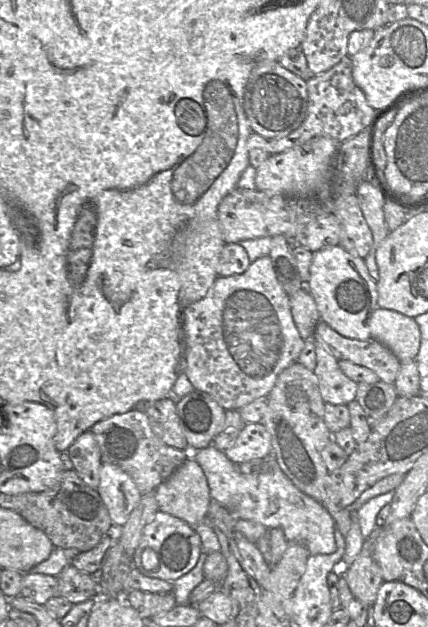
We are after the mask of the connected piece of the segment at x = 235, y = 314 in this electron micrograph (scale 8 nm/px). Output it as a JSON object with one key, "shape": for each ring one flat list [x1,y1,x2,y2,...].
{"shape":[[269,255,260,257,255,261,250,262,248,268,242,274,235,274,227,277,218,276,209,288,206,295,202,299,191,303,184,310,182,330,184,345,182,372,187,376,194,389,209,394,226,411,238,411,238,409,244,405,260,397,267,397,275,385,278,375,298,360,298,356,304,346,304,341,300,337,292,318,289,305,289,296,285,293,281,284,277,280]]}

